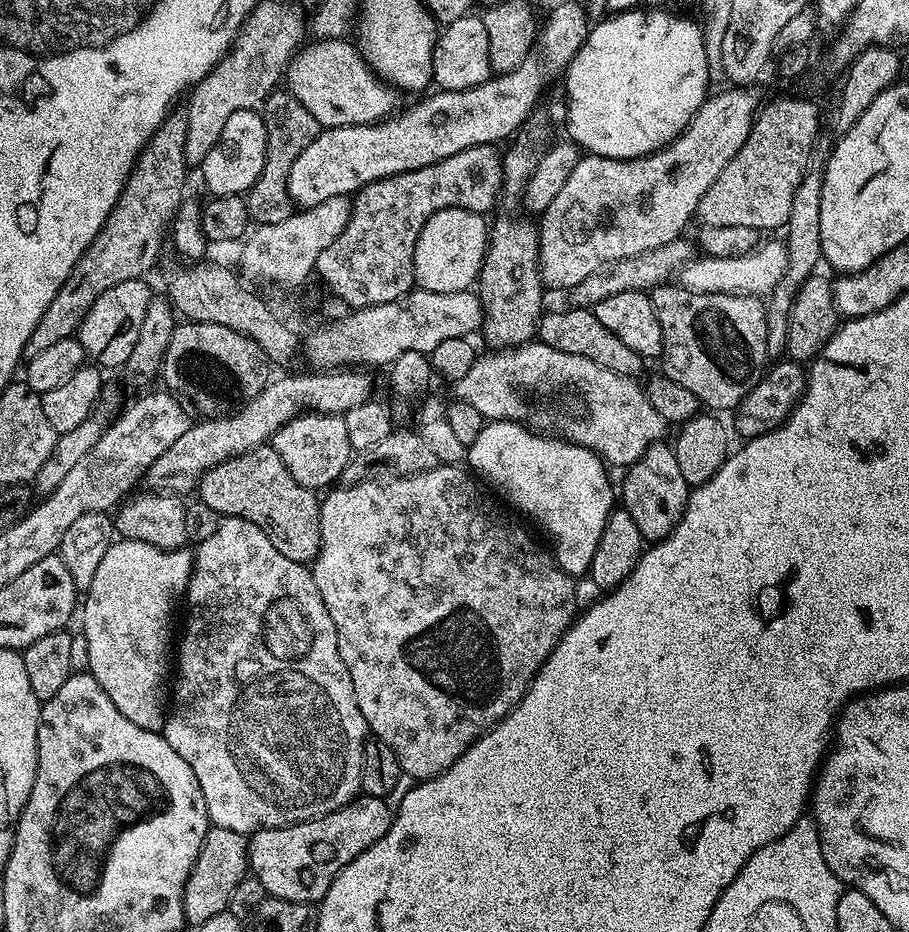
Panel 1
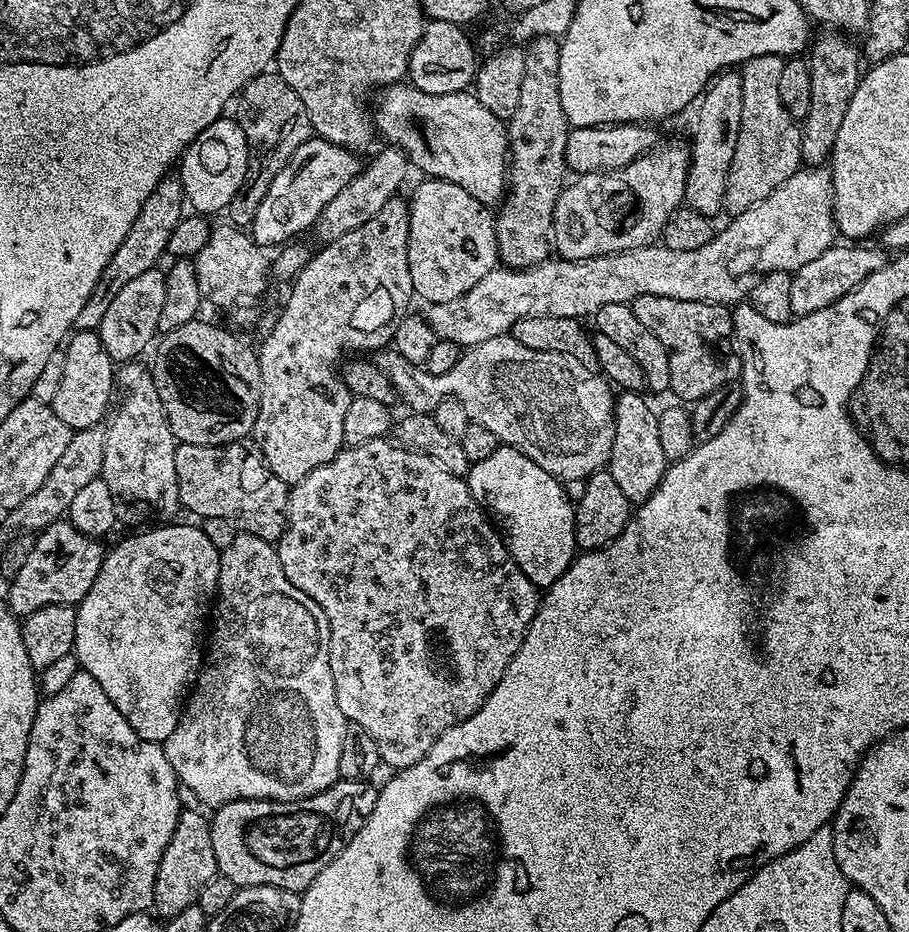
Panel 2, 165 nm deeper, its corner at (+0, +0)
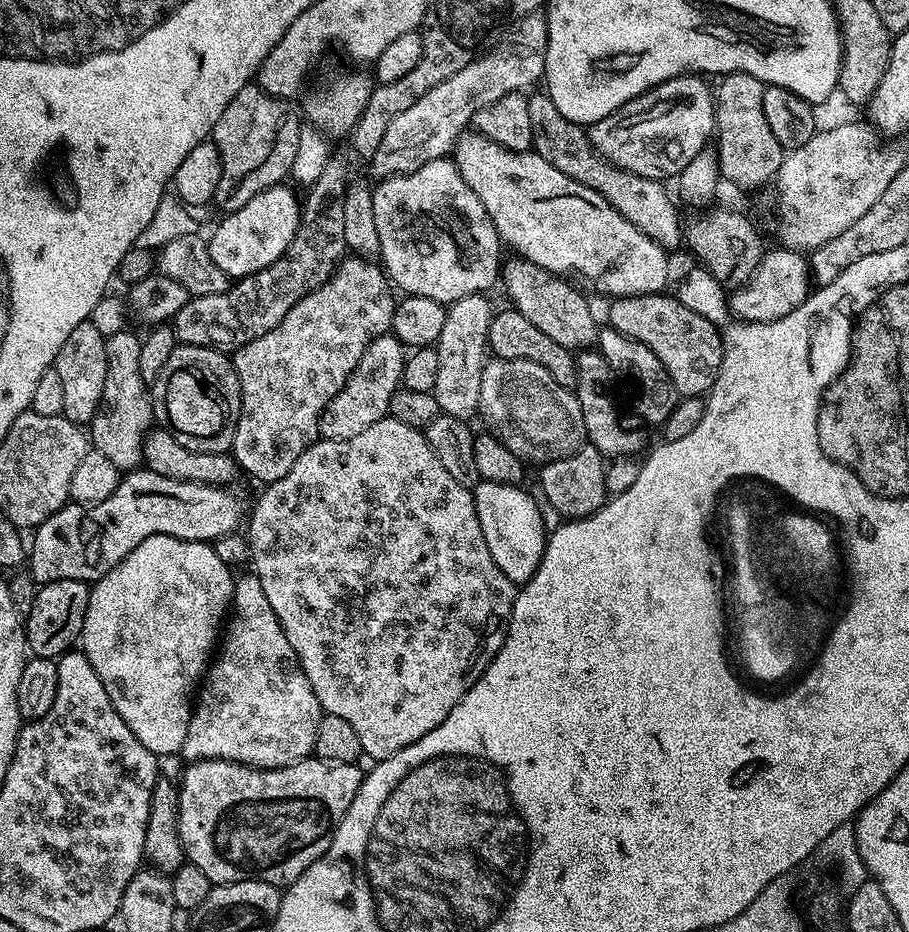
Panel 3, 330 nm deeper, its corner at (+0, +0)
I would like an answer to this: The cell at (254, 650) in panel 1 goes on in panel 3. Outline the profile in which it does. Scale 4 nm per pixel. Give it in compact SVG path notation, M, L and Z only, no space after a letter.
M254 574L244 575L248 576L235 581L230 619L199 689L182 756L188 762L233 760L236 764L249 764L251 768L284 768L313 755L322 709L280 620L274 614L274 606L270 606L262 590L262 582Z

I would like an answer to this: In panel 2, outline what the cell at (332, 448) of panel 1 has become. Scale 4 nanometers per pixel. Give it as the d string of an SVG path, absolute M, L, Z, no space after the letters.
M400 194L392 196L390 202L386 202L386 206L382 206L374 218L370 218L370 222L323 245L317 256L316 253L309 255L308 265L291 281L292 293L276 325L269 330L268 337L258 344L256 357L262 382L250 440L264 456L271 472L282 478L286 485L302 482L310 470L326 466L326 462L330 462L330 458L337 456L341 448L345 447L342 422L346 419L346 410L350 410L350 402L354 397L341 380L339 371L335 367L332 369L328 360L339 361L345 354L372 354L387 349L392 343L398 322L409 315L408 303L414 300L408 262L410 204L402 197Z

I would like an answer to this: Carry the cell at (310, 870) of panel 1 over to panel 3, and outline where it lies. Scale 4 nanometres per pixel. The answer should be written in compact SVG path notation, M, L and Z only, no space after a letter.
M309 758L299 760L293 764L287 764L284 768L251 768L249 764L236 764L233 760L197 760L187 765L184 777L178 780L178 818L176 819L177 832L180 835L180 844L184 848L184 855L187 863L198 866L206 878L212 880L213 885L229 884L239 880L261 880L270 882L275 888L285 889L289 884L293 884L298 877L304 873L330 846L336 827L342 822L346 810L350 810L350 802L358 794L361 782L364 781L365 774L358 770L356 764L330 764L327 760L317 760Z

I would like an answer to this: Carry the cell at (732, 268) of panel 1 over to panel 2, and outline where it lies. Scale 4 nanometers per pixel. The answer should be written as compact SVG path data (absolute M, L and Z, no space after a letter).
M804 166L799 172L795 172L790 178L786 178L786 182L782 182L782 186L778 186L778 190L774 190L774 194L770 194L766 198L762 198L762 202L758 202L754 206L750 206L750 210L742 210L735 213L731 217L732 221L725 226L724 232L717 231L713 235L710 242L706 242L706 246L702 246L698 250L670 250L661 246L659 243L648 244L645 248L635 248L634 250L626 250L625 252L615 252L609 256L599 256L593 260L561 260L559 258L549 258L543 260L541 264L536 264L532 268L505 268L497 267L490 274L486 274L486 278L482 278L482 282L470 286L470 290L466 290L466 294L462 294L462 298L450 298L450 302L438 302L437 304L428 304L426 310L426 319L428 325L436 331L437 337L442 340L449 340L461 346L471 346L478 342L486 342L486 338L494 338L511 333L514 322L518 322L522 318L529 316L530 318L574 318L580 320L588 316L595 317L598 310L602 310L602 306L610 306L613 302L619 304L631 304L634 298L638 298L642 294L662 294L662 298L682 298L683 300L704 300L707 304L722 304L725 306L736 306L741 303L740 300L749 295L752 291L753 281L751 279L744 280L747 276L755 277L757 274L767 274L769 272L790 272L794 273L802 266L806 266L806 262L814 262L814 258L818 258L818 254L825 252L827 248L831 248L834 243L834 237L837 235L836 219L832 217L832 174L827 167L824 166Z

